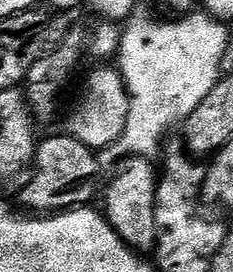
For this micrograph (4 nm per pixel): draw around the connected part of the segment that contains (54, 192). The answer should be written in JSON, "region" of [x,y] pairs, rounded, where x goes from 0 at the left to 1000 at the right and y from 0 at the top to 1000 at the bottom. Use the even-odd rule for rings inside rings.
{"region":[[[300,493],[275,500],[206,500],[167,518],[155,581],[146,592],[146,629],[120,680],[82,695],[77,721],[107,750],[99,761],[137,787],[236,787],[245,779],[283,779],[296,765],[339,765],[399,746],[395,732],[416,732],[421,691],[412,706],[412,658],[429,647],[429,603],[412,592],[416,563],[399,548],[369,540],[335,507]]]}

